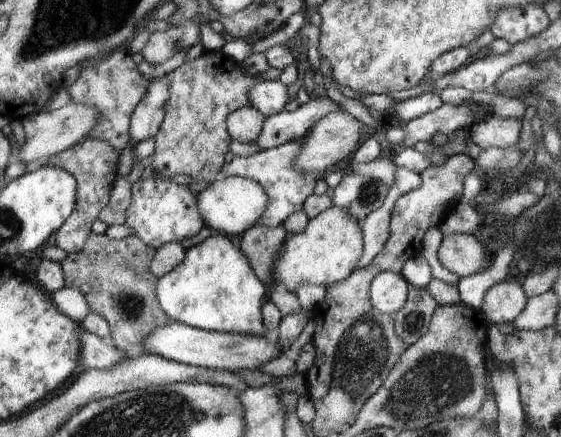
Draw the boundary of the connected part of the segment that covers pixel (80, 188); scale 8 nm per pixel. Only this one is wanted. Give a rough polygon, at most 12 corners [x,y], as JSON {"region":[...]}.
{"region":[[88,136],[48,158],[76,180],[52,242],[72,254],[109,205],[119,153]]}

